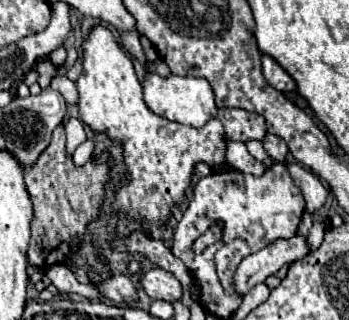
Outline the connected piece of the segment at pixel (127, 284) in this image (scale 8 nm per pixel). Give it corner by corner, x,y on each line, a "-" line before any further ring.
121,274
103,280
97,288
103,296
113,300
115,304
133,304
137,300
137,292
135,292
131,280

